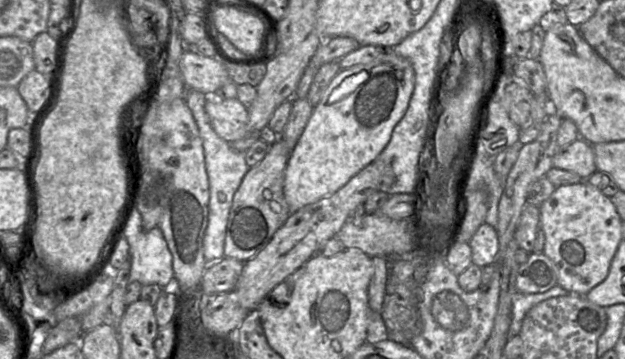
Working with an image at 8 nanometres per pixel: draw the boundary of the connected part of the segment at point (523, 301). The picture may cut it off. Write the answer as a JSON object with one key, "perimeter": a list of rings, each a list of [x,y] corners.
{"perimeter":[[[559,285],[545,291],[544,293],[521,293],[516,292],[512,301],[511,324],[508,331],[508,340],[519,335],[524,317],[536,304],[549,298],[565,296],[570,293]]]}

